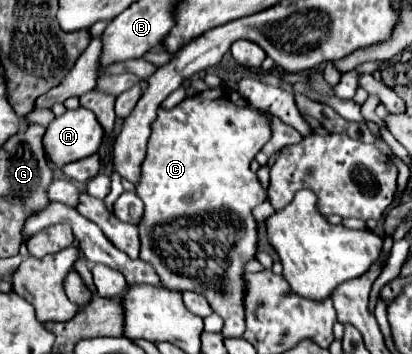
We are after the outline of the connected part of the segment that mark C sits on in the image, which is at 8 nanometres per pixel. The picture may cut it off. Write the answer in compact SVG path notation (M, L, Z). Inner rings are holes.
M225 86L205 90L193 98L185 98L171 110L159 110L153 124L153 134L149 138L147 156L141 164L141 180L135 188L139 198L145 202L143 218L137 224L141 238L139 258L155 268L163 288L175 292L191 290L205 296L213 312L225 320L221 330L225 338L239 338L245 332L243 268L249 260L255 260L259 252L253 208L267 198L257 174L249 170L249 162L269 142L269 138L271 116L265 110L251 106L237 90Z

